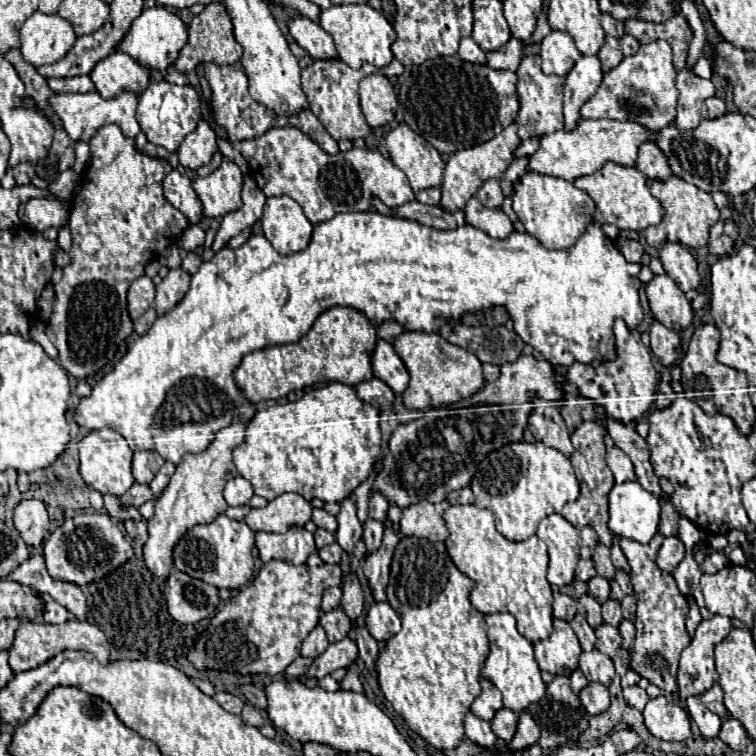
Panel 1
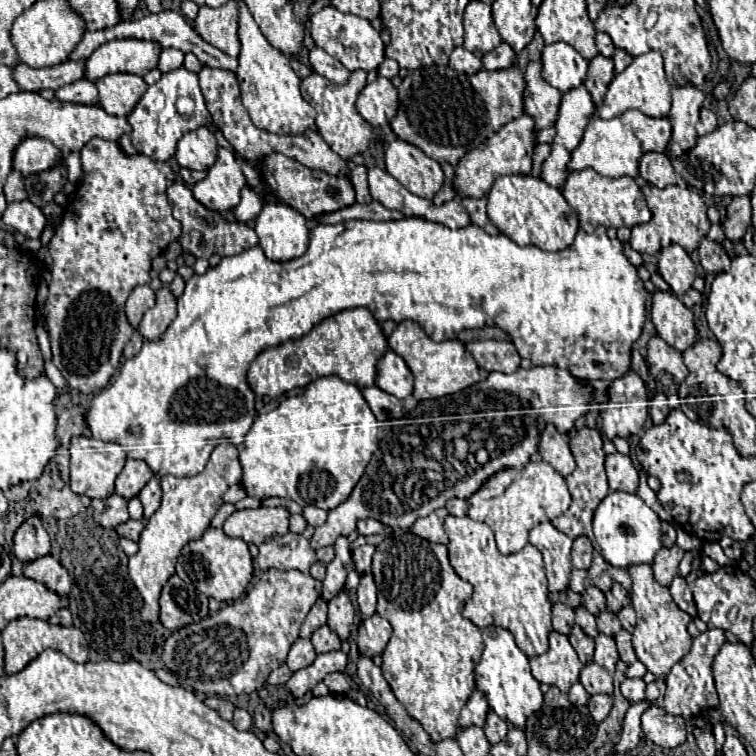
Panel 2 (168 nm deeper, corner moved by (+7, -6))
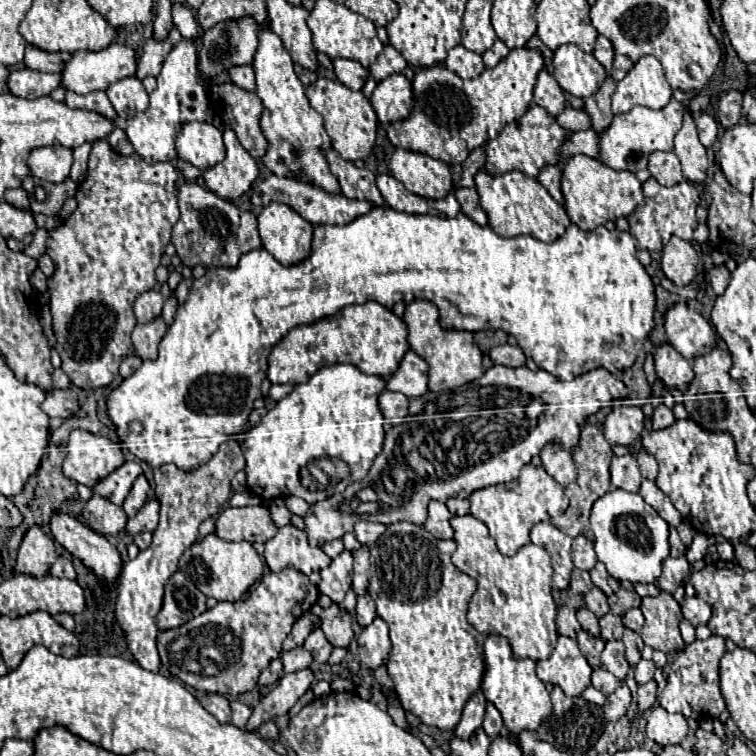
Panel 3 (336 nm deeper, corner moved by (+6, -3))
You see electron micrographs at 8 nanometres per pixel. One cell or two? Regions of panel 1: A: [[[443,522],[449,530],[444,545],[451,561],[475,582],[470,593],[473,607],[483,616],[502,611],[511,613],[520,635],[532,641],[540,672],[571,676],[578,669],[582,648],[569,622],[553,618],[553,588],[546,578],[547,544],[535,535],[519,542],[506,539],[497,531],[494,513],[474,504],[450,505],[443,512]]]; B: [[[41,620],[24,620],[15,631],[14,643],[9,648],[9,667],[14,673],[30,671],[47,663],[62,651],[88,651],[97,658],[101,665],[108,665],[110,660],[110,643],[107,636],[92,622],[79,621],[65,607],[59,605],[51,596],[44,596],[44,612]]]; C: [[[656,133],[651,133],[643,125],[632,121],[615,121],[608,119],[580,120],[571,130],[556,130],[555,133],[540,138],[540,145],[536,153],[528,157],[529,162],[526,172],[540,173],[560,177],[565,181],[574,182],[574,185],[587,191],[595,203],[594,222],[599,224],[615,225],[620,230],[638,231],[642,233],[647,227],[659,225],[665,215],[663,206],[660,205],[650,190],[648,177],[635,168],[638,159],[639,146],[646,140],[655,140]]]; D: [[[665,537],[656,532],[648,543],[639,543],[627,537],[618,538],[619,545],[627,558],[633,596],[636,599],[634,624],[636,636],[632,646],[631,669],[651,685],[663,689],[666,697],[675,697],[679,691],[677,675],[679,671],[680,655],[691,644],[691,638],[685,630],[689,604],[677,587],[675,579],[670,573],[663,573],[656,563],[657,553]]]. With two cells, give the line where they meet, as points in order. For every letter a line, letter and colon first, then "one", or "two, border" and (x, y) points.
A: two, border (554, 618), (551, 622), (548, 636), (532, 642)
B: two, border (73, 617), (64, 622), (52, 624), (40, 620)
C: two, border (634, 166), (627, 166), (607, 160), (597, 170), (580, 176), (574, 182)
D: one

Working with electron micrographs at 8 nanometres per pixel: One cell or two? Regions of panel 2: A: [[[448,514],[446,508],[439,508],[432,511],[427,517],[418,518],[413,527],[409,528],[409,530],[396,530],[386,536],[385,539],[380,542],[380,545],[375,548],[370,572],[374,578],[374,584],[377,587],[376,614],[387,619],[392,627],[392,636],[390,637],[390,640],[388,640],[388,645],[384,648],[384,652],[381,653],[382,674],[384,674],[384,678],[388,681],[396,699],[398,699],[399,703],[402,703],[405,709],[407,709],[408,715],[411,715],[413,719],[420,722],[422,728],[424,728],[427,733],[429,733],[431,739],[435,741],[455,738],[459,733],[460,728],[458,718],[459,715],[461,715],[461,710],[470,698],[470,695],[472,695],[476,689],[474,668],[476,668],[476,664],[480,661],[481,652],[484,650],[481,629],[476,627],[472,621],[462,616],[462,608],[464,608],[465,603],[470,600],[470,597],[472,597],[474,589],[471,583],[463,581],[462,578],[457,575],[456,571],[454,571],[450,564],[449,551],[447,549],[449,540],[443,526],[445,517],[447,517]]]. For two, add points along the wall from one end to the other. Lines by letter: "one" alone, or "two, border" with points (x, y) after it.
A: two, border (408, 530), (432, 542), (446, 544)

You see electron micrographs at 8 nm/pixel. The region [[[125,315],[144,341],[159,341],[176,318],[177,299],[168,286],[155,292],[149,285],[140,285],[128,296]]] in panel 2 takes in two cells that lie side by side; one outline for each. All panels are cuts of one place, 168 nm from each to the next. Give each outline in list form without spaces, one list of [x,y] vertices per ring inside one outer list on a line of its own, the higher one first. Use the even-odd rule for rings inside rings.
[[[140,285],[132,290],[125,303],[125,315],[133,328],[137,328],[148,309],[156,304],[156,292],[149,285]]]
[[[168,286],[156,291],[156,304],[148,309],[136,328],[144,341],[159,341],[177,315],[177,299]]]

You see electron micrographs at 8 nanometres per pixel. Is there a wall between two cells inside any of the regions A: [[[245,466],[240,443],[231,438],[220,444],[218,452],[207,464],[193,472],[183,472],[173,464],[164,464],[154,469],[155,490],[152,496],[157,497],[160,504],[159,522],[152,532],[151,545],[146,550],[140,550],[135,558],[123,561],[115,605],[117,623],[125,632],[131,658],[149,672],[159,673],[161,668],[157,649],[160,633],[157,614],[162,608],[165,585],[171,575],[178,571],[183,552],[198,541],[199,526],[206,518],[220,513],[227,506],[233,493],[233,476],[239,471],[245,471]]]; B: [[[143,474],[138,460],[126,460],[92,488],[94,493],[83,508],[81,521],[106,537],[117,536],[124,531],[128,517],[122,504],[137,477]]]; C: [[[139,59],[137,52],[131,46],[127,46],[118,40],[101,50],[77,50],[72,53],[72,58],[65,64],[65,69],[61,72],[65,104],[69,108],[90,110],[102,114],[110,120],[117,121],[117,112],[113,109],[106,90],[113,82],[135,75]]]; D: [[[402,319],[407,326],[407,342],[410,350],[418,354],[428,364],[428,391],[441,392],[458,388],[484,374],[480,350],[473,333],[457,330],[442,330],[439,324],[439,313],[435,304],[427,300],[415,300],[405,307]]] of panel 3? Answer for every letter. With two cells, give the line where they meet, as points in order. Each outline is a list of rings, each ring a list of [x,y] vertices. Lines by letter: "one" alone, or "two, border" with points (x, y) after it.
A: one
B: two, border (93, 493), (103, 495), (121, 505)
C: two, border (64, 89), (72, 89), (76, 93), (81, 94), (94, 89), (105, 91)
D: one

